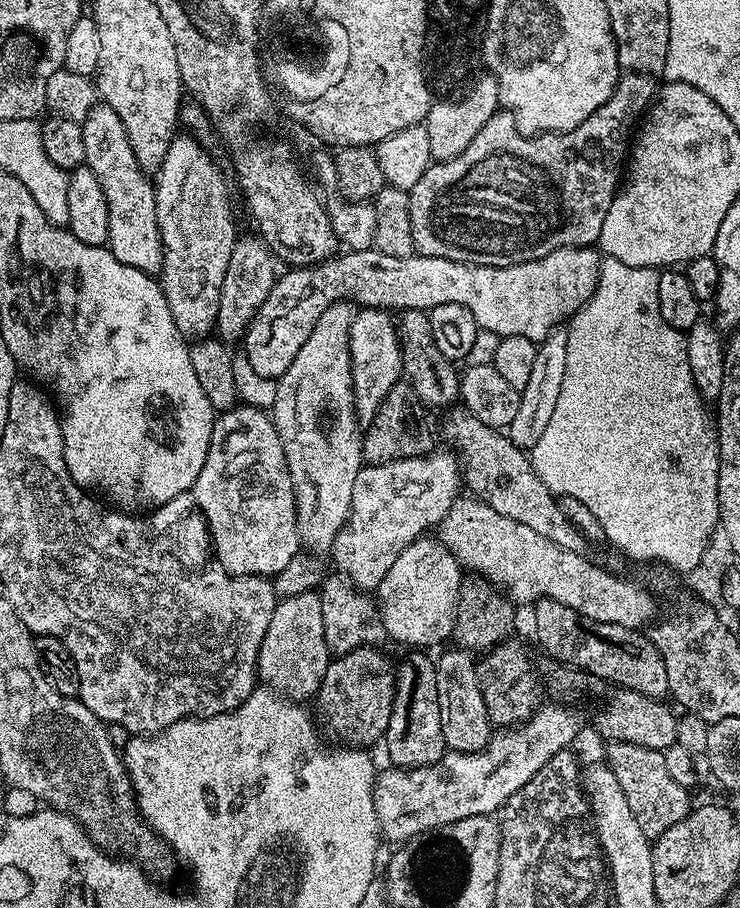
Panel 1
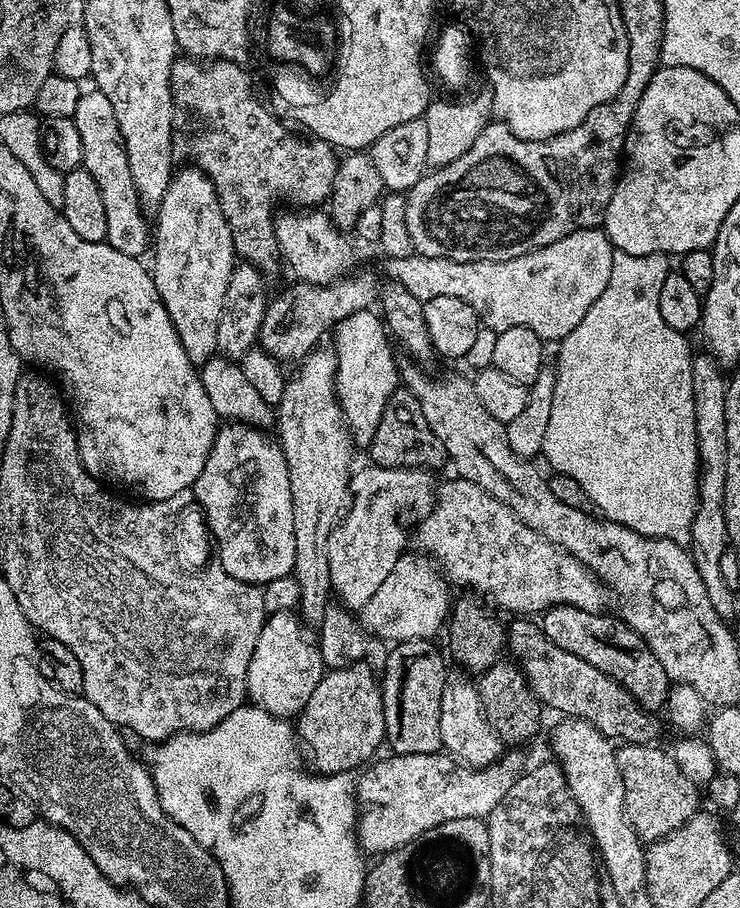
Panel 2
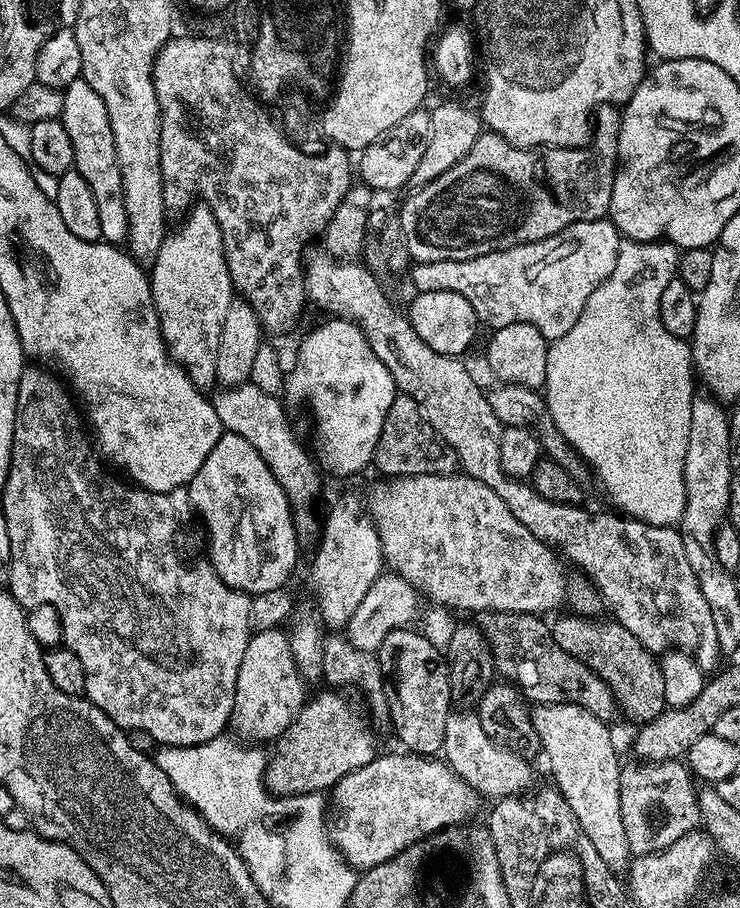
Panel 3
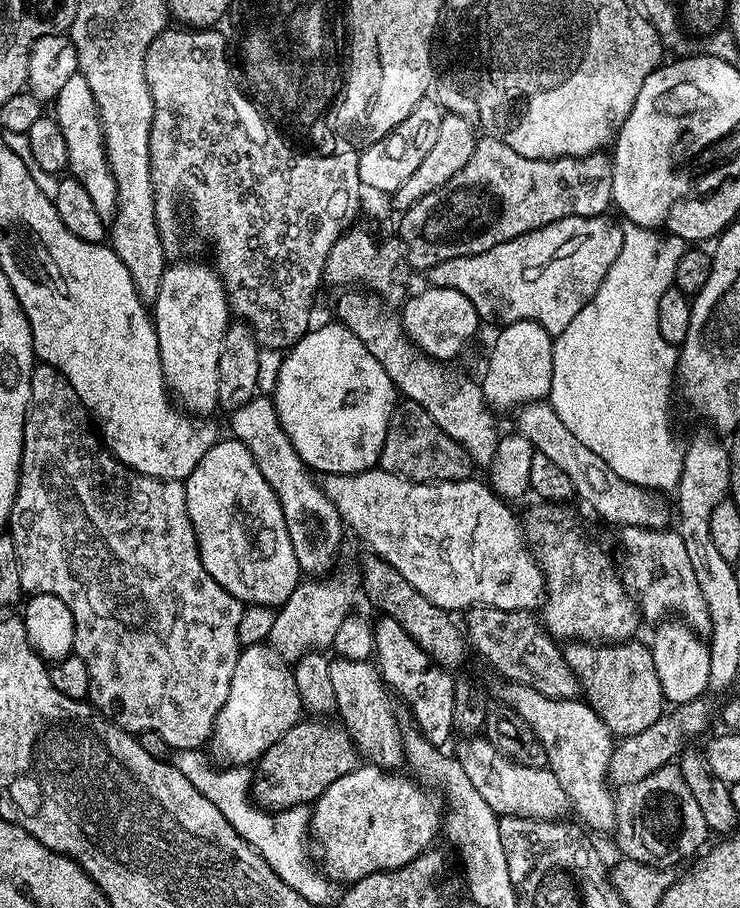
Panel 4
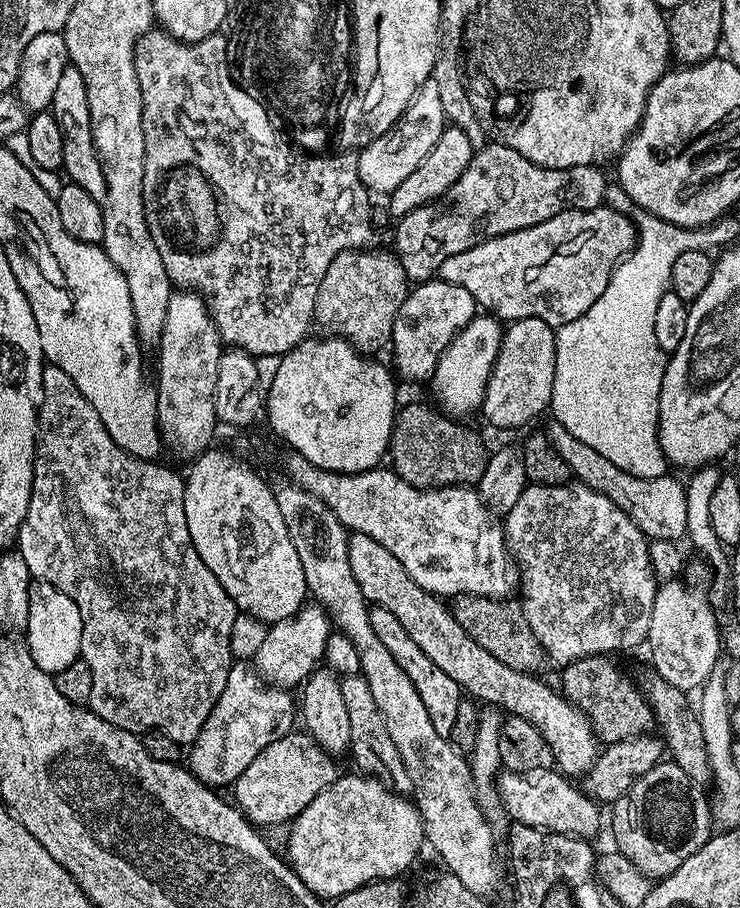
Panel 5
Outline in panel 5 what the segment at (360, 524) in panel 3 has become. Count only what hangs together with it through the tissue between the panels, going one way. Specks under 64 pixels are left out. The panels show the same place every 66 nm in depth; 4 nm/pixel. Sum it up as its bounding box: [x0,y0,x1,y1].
[254,602,329,690]

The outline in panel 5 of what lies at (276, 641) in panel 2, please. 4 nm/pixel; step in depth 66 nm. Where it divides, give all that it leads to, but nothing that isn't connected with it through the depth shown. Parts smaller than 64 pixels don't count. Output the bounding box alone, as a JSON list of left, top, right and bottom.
[186,663,298,790]

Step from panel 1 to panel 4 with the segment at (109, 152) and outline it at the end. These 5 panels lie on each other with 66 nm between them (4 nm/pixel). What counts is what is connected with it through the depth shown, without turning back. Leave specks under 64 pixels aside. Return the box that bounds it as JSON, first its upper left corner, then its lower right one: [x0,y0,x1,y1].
[54,70,118,226]

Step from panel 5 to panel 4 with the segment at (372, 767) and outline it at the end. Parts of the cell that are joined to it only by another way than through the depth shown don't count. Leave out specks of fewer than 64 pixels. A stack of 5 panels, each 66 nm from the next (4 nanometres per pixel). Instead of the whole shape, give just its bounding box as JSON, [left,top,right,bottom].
[328,656,405,769]

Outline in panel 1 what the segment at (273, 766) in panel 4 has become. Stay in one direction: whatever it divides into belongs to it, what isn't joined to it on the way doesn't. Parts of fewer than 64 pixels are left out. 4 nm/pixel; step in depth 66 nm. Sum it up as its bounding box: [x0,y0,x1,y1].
[314,647,396,746]

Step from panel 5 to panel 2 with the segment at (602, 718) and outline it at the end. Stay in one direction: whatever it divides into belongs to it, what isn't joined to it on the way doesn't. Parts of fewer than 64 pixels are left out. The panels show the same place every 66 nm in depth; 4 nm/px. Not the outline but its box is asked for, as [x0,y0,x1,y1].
[542,604,670,713]

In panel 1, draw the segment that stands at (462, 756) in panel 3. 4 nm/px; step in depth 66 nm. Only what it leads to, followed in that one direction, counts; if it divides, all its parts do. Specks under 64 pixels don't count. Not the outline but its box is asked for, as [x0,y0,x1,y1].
[435,646,494,752]

